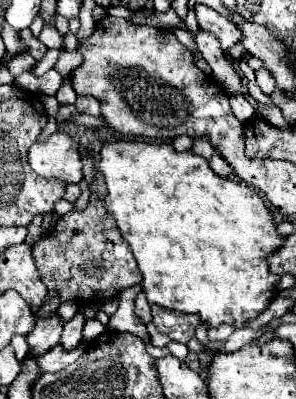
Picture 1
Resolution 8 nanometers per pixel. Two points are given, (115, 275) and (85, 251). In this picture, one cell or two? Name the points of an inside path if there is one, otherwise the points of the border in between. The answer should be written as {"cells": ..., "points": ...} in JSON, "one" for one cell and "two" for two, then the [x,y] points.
{"cells":"one","points":[[94,270]]}

